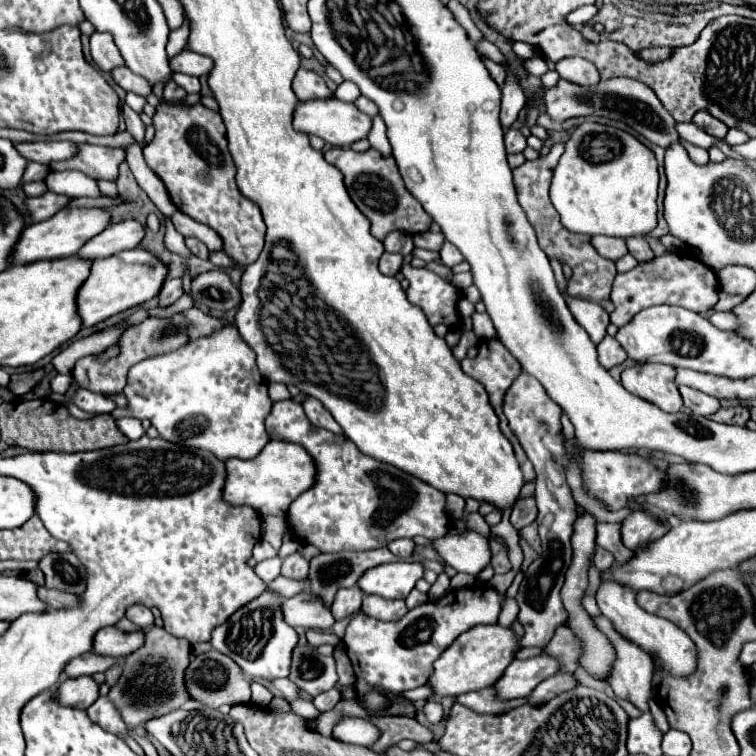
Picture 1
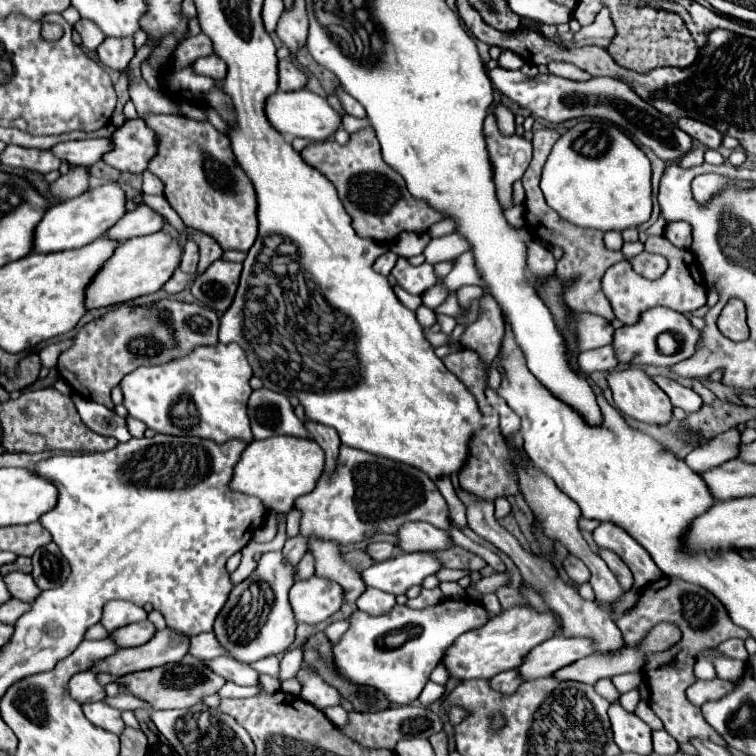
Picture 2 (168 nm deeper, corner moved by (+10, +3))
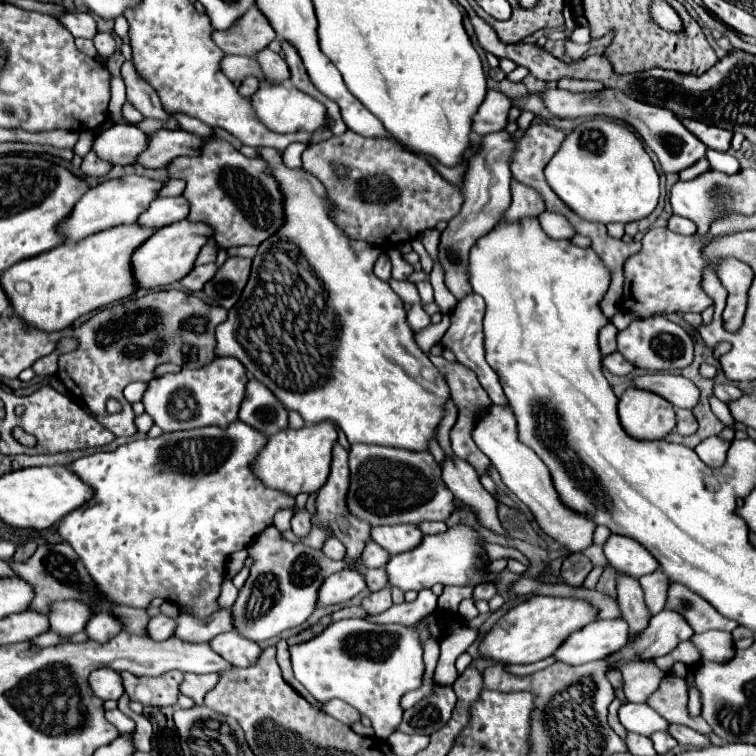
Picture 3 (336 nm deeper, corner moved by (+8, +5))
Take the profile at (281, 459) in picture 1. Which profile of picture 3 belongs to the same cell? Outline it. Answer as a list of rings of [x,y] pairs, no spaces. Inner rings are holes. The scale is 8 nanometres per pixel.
[[[318,422],[314,426],[304,426],[300,430],[282,430],[270,436],[264,452],[260,452],[256,458],[254,472],[268,488],[282,490],[290,496],[298,496],[300,492],[318,492],[330,474],[332,448],[336,440],[338,428],[334,422]]]

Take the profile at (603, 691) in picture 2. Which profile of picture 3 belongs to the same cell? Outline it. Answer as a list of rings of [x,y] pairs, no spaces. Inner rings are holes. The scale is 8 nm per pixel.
[[[615,697],[611,705],[608,707],[608,723],[620,738],[625,739],[627,730],[622,726],[622,724],[620,724],[618,720],[618,710],[620,706],[621,701],[617,697]]]

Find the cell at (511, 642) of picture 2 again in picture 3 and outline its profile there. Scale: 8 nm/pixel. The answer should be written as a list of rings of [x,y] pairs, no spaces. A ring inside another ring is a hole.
[[[532,596],[526,602],[514,606],[504,614],[480,644],[482,658],[490,658],[504,664],[530,664],[552,656],[560,642],[572,632],[598,620],[598,608],[582,598],[554,598]]]

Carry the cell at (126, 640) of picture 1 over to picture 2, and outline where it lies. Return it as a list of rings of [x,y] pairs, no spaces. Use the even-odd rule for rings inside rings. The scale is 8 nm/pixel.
[[[150,620],[136,622],[130,626],[122,626],[110,634],[110,640],[114,640],[120,648],[130,648],[130,646],[142,646],[154,636],[156,628]]]

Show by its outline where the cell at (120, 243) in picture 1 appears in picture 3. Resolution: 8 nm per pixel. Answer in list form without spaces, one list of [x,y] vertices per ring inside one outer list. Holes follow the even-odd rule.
[[[184,196],[178,198],[156,198],[150,208],[138,218],[138,224],[148,228],[162,228],[174,222],[180,222],[188,216],[190,206]]]

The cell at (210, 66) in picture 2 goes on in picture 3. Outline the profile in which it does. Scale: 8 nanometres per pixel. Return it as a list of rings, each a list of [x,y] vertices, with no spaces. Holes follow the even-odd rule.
[[[226,56],[222,60],[222,72],[234,82],[240,84],[242,80],[246,80],[248,76],[258,78],[260,82],[266,82],[266,76],[262,74],[258,62],[254,58],[248,56]]]

